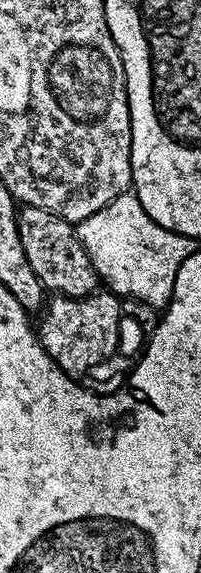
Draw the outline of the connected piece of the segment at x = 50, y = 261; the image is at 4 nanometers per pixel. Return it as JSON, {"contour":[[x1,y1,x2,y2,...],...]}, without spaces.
{"contour":[[21,206,16,228,22,241,22,253,26,253,26,261,30,261,30,269,34,269,38,281,49,292,56,291,52,293,65,299,85,299,97,290,96,269,86,249,76,240,73,224,46,209]]}

